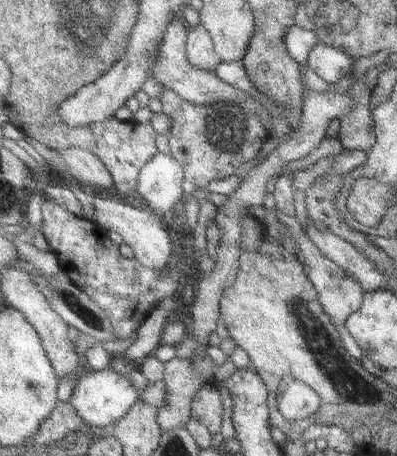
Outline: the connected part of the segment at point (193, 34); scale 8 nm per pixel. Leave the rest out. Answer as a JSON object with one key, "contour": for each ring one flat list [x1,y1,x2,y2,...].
{"contour":[[199,23,189,29,187,41,188,60,196,69,204,71,217,71,218,65,223,63,216,54,215,43,210,32]]}

